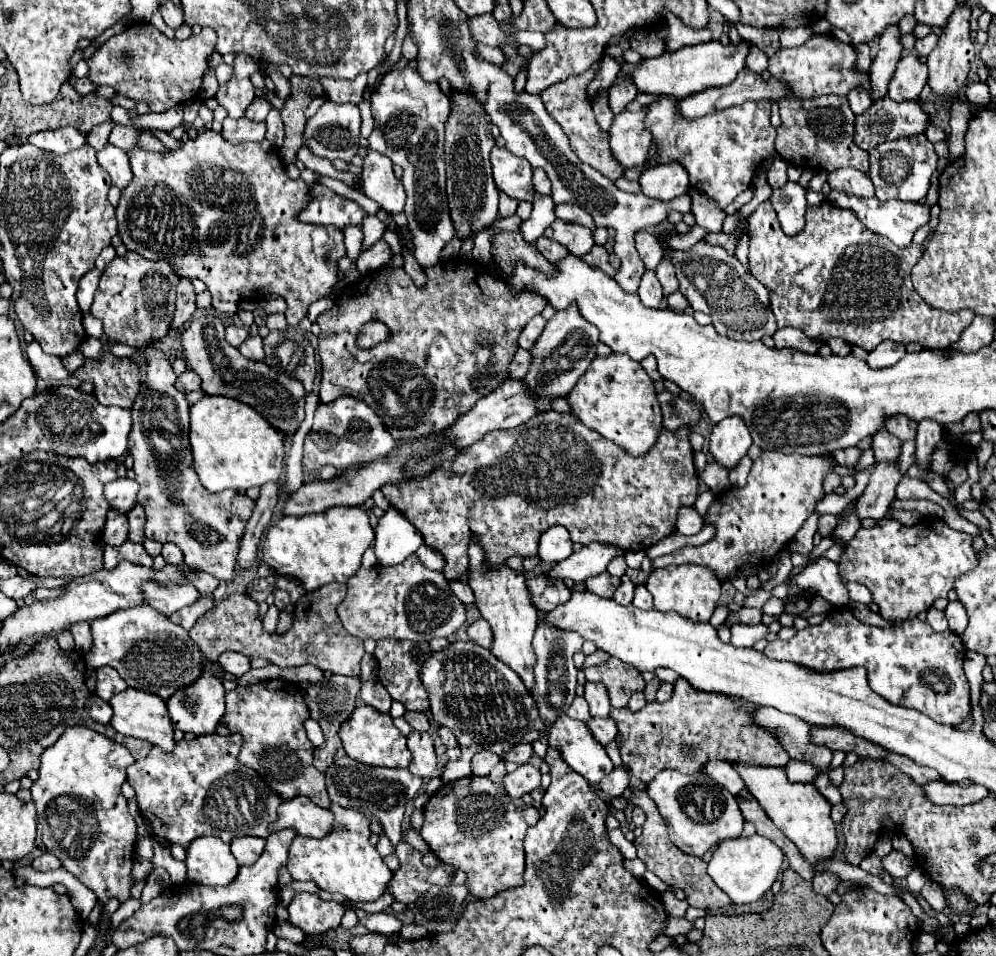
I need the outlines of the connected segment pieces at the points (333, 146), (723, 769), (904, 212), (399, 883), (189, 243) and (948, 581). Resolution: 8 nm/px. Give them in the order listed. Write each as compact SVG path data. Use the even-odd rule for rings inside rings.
M325 101L319 107L319 111L311 119L307 119L305 131L303 131L303 143L317 157L323 157L329 161L335 161L335 159L351 161L359 151L359 141L361 141L359 127L361 127L361 113L357 105L337 105L333 101Z
M725 761L705 763L703 773L707 773L707 775L709 775L715 783L719 783L721 787L729 789L729 793L733 793L733 795L735 795L735 791L741 791L741 789L745 787L731 763L725 763Z
M930 186L926 195L925 205L921 203L901 203L901 201L889 201L889 203L877 203L877 199L863 199L863 197L853 197L853 195L845 195L843 191L831 189L829 193L829 201L833 201L837 207L841 209L849 209L857 215L857 219L873 233L887 237L889 241L893 241L897 247L907 247L915 235L915 231L923 225L927 225L930 220L930 209L937 204L939 199L939 189L935 186Z
M407 841L397 843L395 855L399 857L399 869L393 873L387 891L399 903L413 903L419 895L423 895L431 885L463 885L466 874L441 863L435 869L429 869L421 863L419 851L415 851Z
M117 125L109 137L109 143L123 149L125 153L129 153L129 159L131 159L131 169L133 169L133 181L121 191L121 201L117 205L117 227L119 227L119 235L123 239L123 245L129 249L129 251L135 251L139 253L141 257L145 259L151 259L151 261L167 261L173 271L179 275L179 277L185 277L185 279L201 279L205 285L207 285L207 291L211 293L213 297L213 309L219 311L219 313L227 313L227 315L233 315L237 313L237 305L239 301L243 299L259 299L259 297L265 297L265 295L281 295L285 301L287 301L287 311L285 311L285 317L287 317L287 323L289 327L297 327L297 323L307 315L307 309L313 301L329 295L335 287L335 283L339 281L339 271L337 271L337 261L341 257L345 257L345 243L343 243L343 233L341 231L333 231L333 227L319 227L319 225L309 225L309 223L297 223L297 219L293 219L293 215L297 215L297 211L301 211L301 207L305 207L305 183L303 181L291 181L287 175L285 175L285 165L281 163L281 157L279 157L279 151L265 139L261 143L241 143L241 145L231 145L231 143L225 143L225 139L221 137L221 133L215 133L215 131L199 131L199 137L197 139L189 139L181 149L177 151L169 151L169 153L153 153L153 151L147 151L147 149L141 149L137 145L137 139L139 139L139 131L137 129L131 129L131 127L123 127L123 125Z
M885 517L871 527L859 529L857 535L843 547L843 555L839 559L841 581L853 579L865 585L871 591L873 601L877 603L879 615L883 619L887 621L913 619L917 613L927 611L935 599L947 597L947 593L953 589L953 583L959 575L969 573L971 569L977 567L979 561L971 543L973 543L971 535L947 527L947 523L939 517L923 517L917 525L911 525L911 527Z

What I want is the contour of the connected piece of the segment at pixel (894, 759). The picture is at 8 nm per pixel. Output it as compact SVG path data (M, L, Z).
M887 753L887 757L883 759L885 763L893 763L897 769L905 771L915 783L919 785L925 785L925 783L931 783L931 781L941 781L941 775L933 769L925 769L925 767L917 767L911 759L903 757L903 755L897 755L897 753Z

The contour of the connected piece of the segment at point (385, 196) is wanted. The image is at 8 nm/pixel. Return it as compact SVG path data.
M367 149L367 157L361 173L363 193L377 201L389 213L401 213L405 205L405 191L401 179L393 175L393 163L377 153Z

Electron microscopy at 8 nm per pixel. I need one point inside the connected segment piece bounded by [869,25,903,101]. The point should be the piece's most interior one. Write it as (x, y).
(883, 65)

